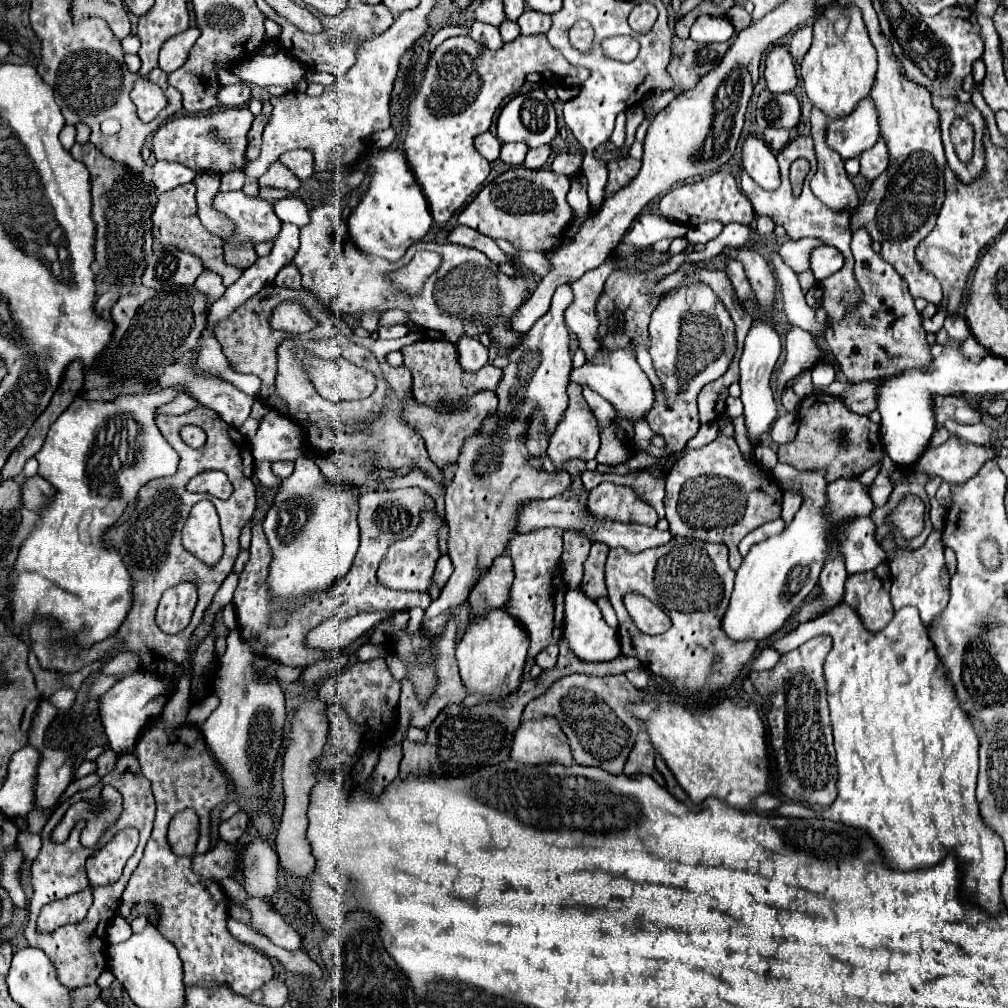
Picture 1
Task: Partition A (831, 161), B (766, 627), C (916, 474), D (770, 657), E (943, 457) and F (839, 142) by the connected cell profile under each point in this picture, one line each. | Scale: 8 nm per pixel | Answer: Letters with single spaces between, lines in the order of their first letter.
A
B
C E
D
F

